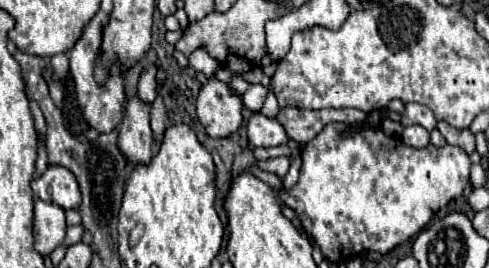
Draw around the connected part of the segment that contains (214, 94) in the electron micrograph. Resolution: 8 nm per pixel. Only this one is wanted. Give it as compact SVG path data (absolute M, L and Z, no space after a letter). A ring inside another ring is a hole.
M211 78L199 92L197 116L211 138L227 138L235 134L243 122L241 110L241 98L231 94L225 82Z

